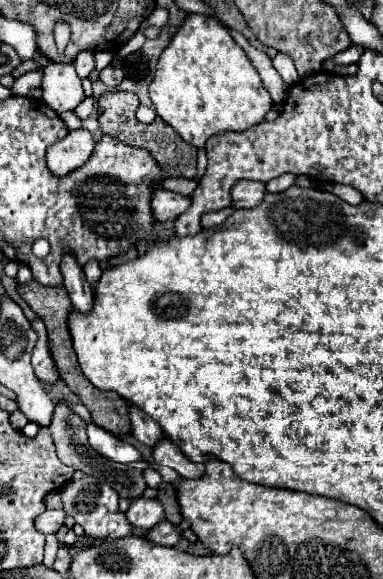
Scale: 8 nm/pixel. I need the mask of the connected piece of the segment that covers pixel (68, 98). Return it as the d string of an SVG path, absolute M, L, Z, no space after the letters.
M50 62L42 78L42 102L56 114L74 110L84 100L82 80L72 64Z

